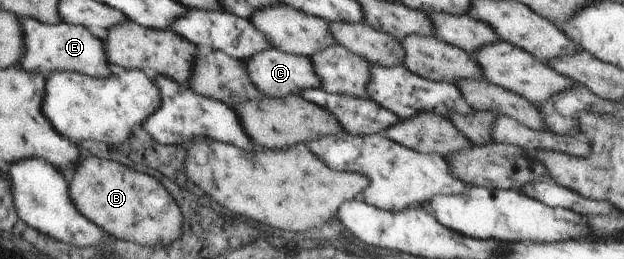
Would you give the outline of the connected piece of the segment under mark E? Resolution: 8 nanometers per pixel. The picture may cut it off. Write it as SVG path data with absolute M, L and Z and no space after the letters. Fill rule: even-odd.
M20 19L24 23L24 35L28 43L28 57L24 57L24 63L21 65L24 69L31 70L32 73L42 73L47 78L59 71L73 71L100 79L108 79L114 75L114 65L108 57L108 47L91 29L68 22L52 25L39 19Z

